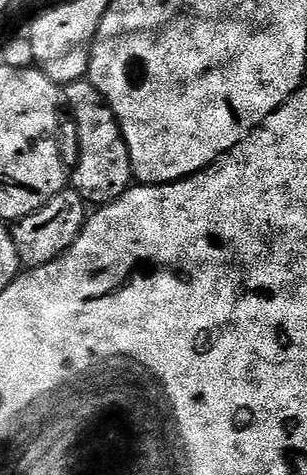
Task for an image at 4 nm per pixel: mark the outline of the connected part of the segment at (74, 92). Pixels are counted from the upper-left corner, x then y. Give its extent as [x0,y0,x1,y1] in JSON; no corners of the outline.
[61,78,133,205]

